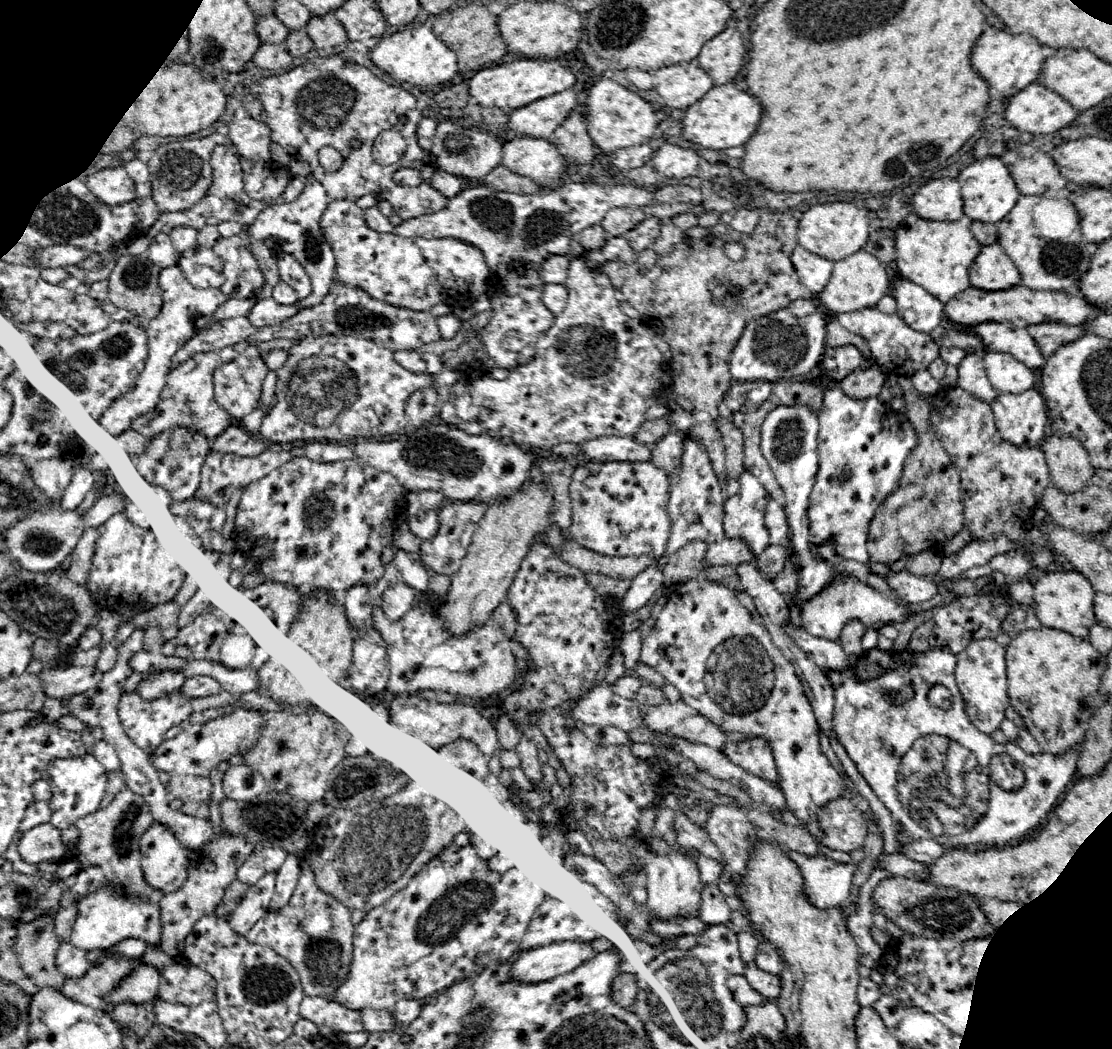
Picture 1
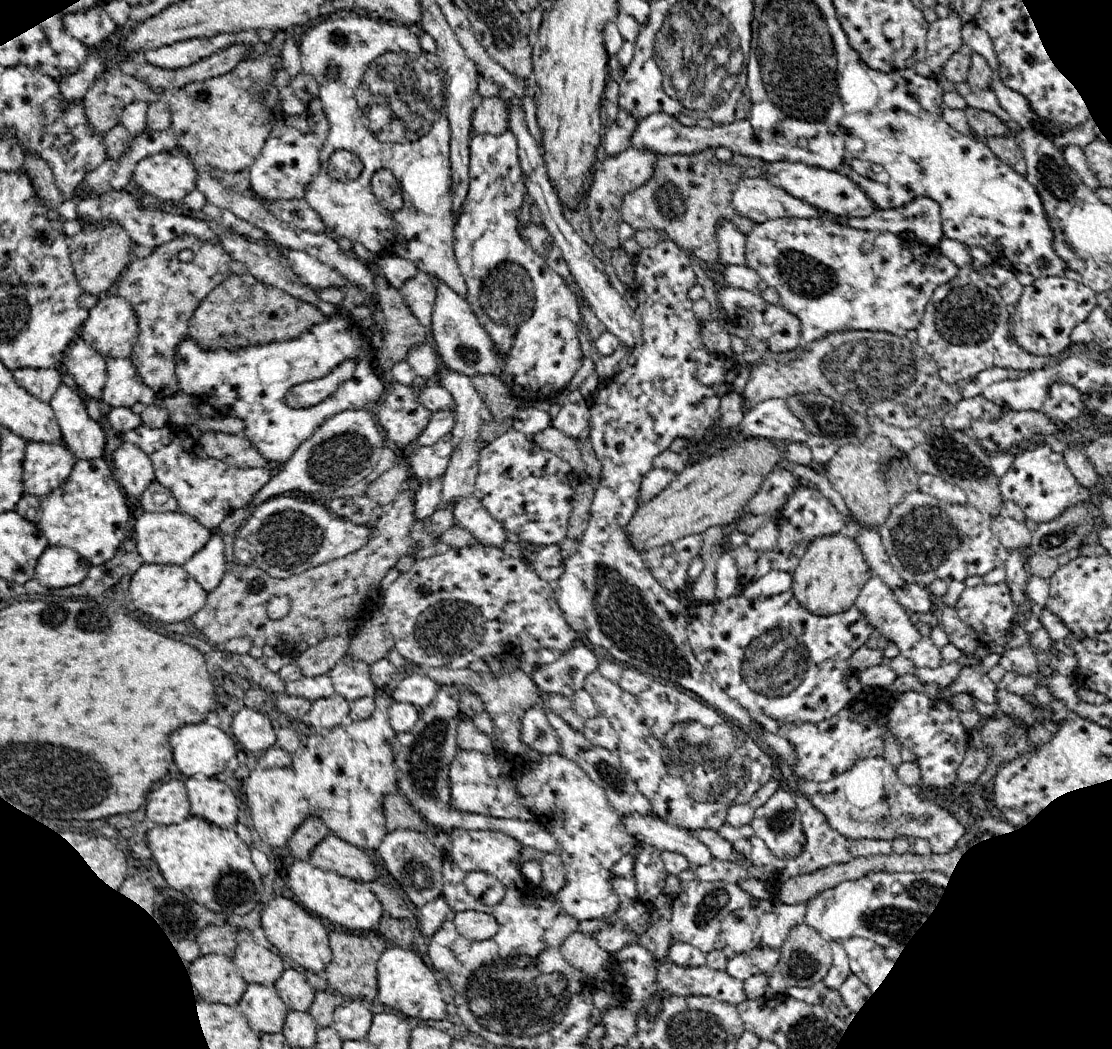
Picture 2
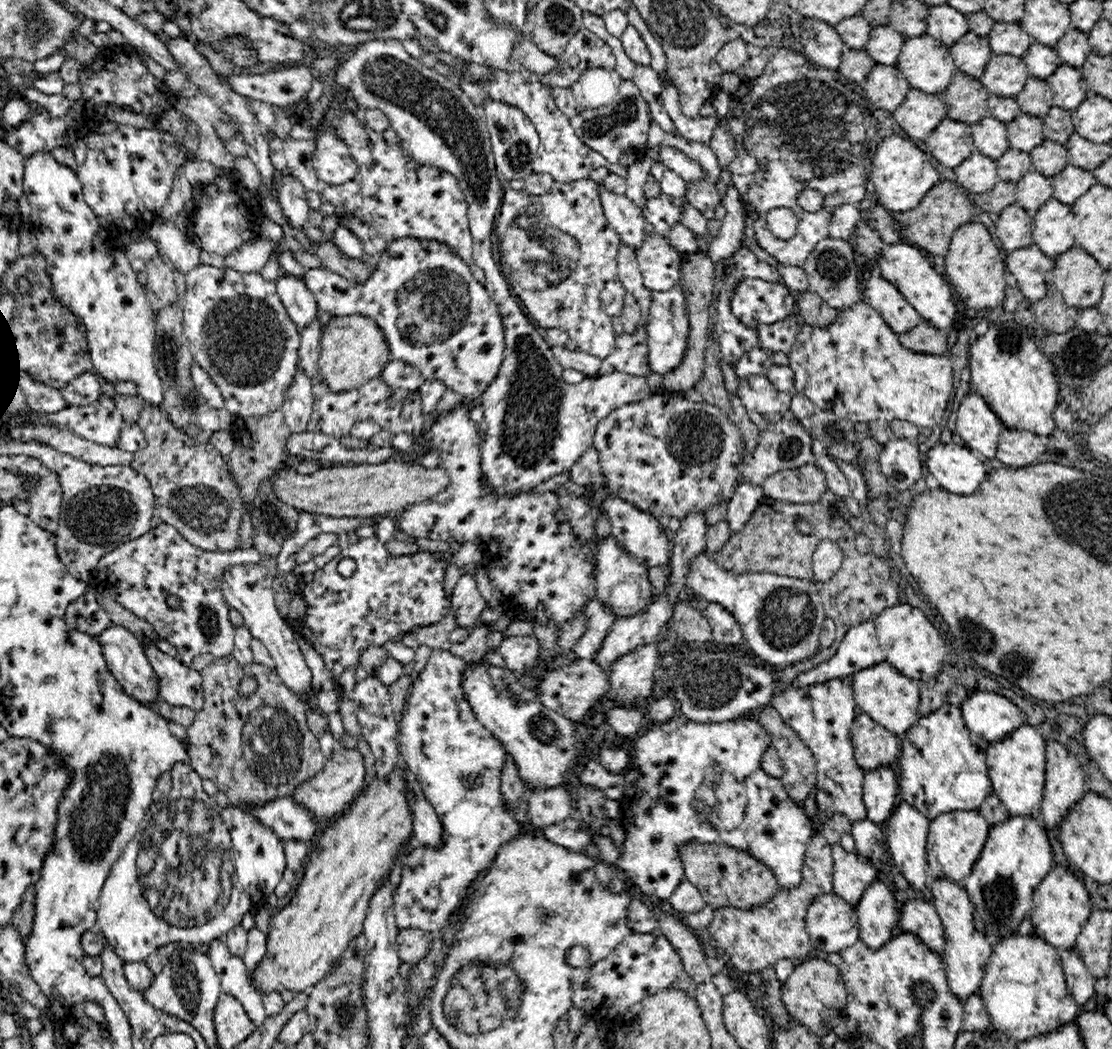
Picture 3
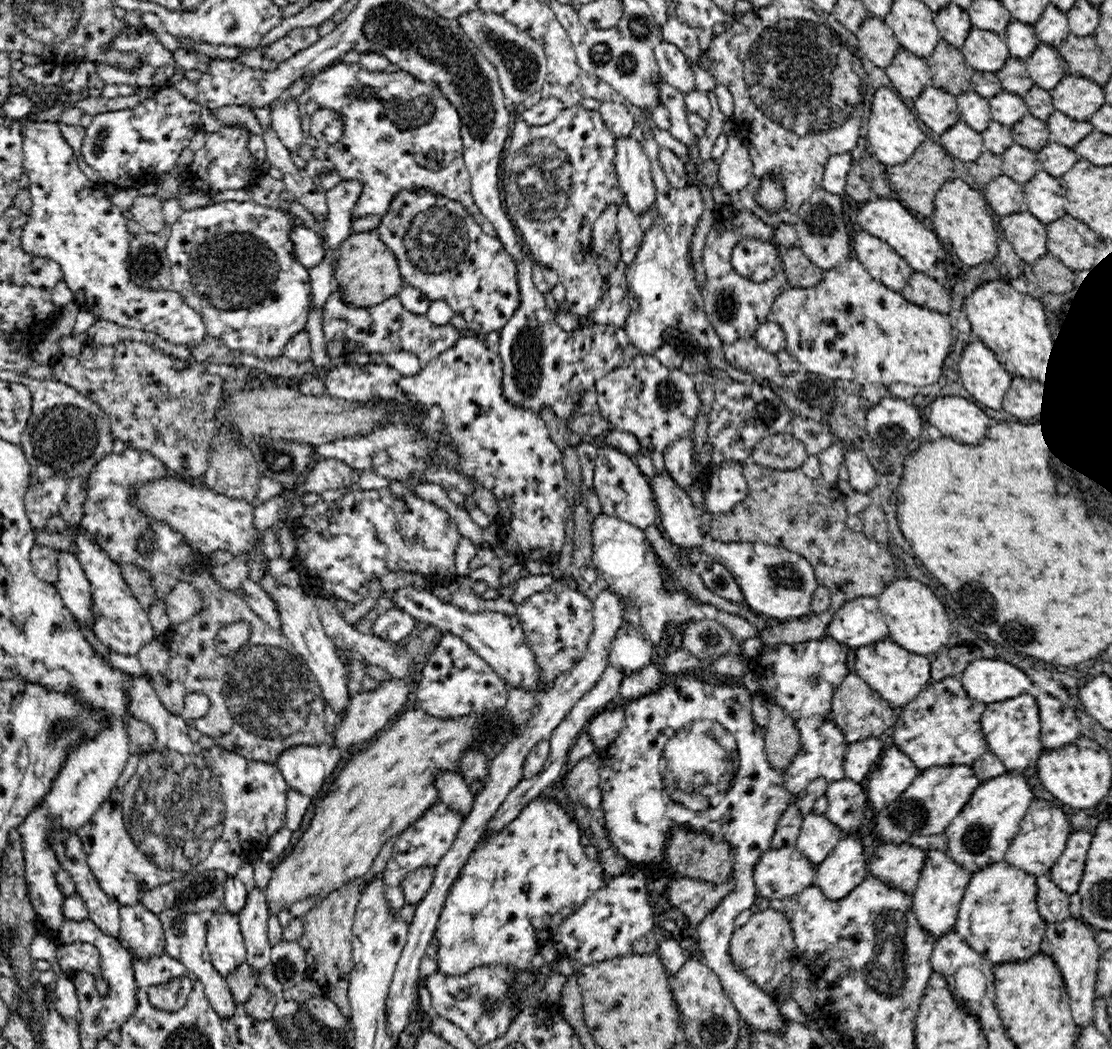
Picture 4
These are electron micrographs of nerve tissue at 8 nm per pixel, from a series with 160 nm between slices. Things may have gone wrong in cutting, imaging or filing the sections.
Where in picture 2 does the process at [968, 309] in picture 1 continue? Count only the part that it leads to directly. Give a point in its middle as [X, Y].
[32, 420]

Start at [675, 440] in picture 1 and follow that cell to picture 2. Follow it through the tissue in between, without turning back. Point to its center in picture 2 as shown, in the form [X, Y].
[457, 483]

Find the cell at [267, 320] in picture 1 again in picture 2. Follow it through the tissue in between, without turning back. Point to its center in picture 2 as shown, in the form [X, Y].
[663, 835]

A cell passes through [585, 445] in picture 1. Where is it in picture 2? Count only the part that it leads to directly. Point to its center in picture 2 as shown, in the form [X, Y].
[469, 514]

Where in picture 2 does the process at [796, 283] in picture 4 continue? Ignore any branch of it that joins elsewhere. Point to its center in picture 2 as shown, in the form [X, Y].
[396, 810]

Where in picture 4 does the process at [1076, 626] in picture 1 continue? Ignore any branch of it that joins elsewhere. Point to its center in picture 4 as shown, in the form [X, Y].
[712, 1024]

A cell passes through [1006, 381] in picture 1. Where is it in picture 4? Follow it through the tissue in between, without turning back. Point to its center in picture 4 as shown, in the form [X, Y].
[844, 868]

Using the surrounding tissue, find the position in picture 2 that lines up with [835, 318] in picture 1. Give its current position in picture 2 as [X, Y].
[217, 525]

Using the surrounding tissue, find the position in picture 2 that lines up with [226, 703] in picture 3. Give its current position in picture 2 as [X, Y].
[732, 209]

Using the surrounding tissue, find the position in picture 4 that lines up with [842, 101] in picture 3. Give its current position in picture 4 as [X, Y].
[840, 51]

